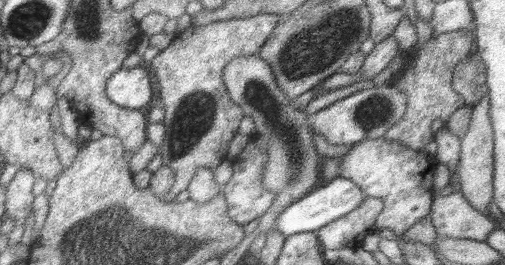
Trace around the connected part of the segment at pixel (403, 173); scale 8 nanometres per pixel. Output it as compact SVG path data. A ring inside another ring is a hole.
M359 140L343 156L341 178L349 178L355 186L361 188L365 198L381 198L383 210L375 220L377 230L389 228L391 234L401 236L413 224L429 216L433 206L433 156L425 152L411 150L401 142L387 140Z

